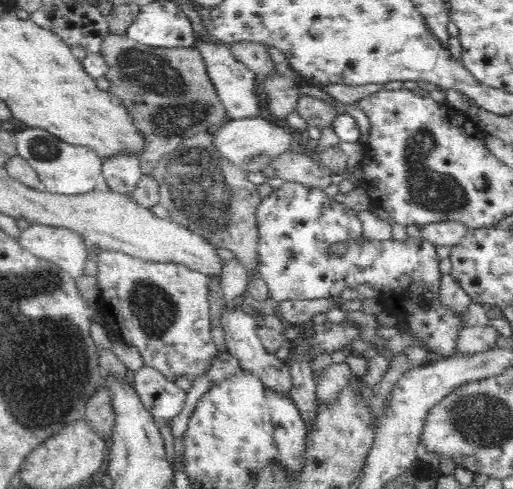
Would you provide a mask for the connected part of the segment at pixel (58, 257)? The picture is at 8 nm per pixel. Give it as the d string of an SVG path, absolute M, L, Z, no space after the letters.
M31 222L20 230L16 243L25 252L39 260L50 261L65 270L73 279L83 274L85 259L91 256L88 243L75 231L65 226L43 225L41 222Z

